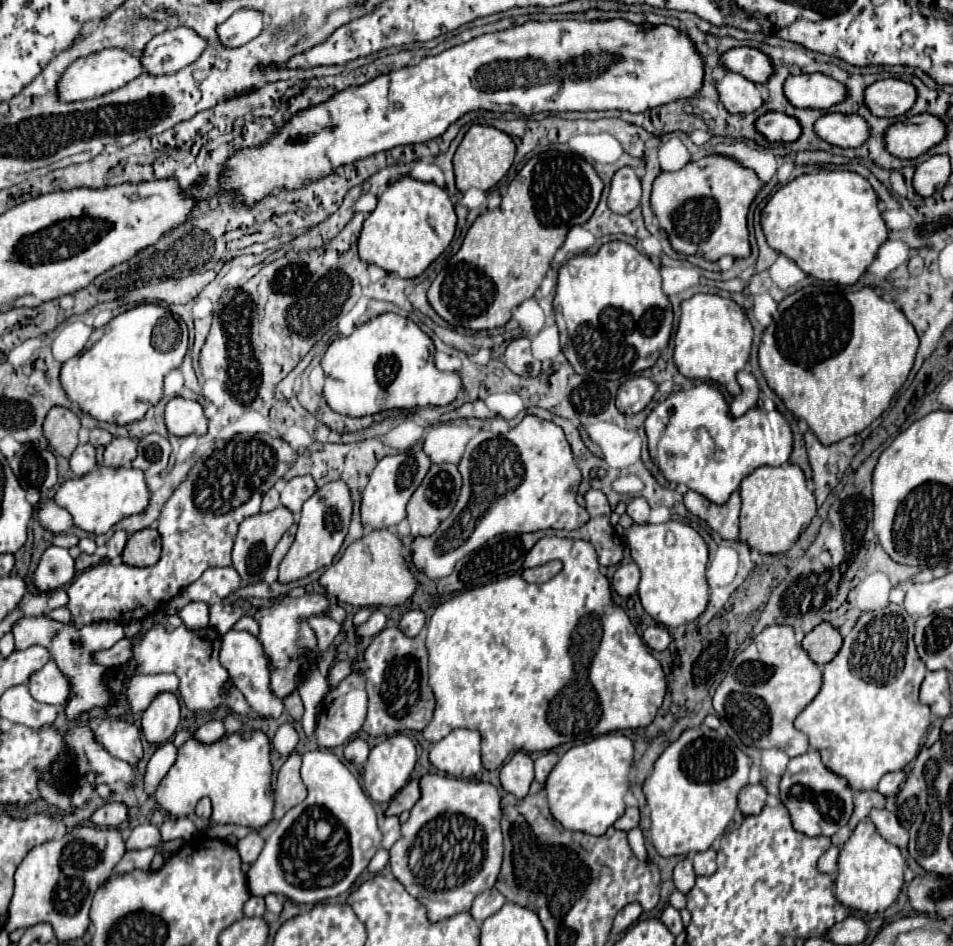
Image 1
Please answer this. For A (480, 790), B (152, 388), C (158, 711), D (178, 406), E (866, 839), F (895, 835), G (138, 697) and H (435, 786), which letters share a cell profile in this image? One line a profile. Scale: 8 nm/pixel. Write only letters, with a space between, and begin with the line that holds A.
A H
B
C
D
E
F
G

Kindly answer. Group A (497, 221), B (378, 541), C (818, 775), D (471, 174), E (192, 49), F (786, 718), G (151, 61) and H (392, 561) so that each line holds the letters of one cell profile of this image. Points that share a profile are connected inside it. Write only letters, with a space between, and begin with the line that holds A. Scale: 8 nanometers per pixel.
A
B H
C
D
E G
F

